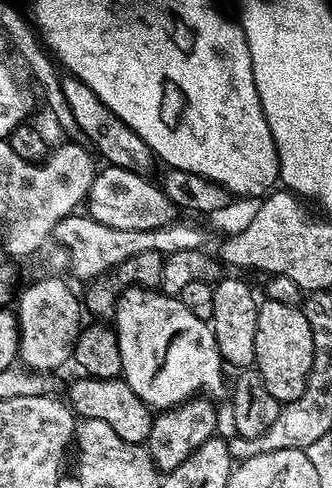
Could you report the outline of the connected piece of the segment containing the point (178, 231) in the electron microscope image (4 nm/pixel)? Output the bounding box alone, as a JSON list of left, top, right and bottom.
[52,212,203,281]

